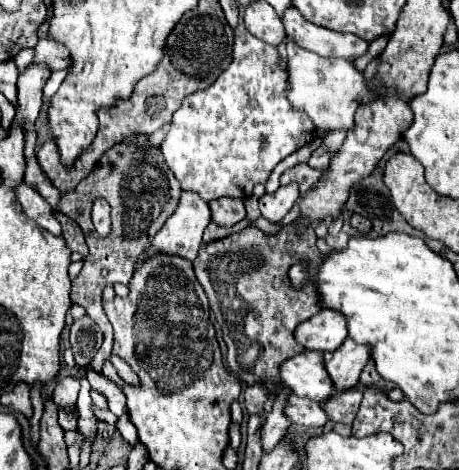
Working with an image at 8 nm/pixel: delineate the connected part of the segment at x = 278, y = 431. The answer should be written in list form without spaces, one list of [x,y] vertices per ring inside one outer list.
[[[281,384],[281,390],[279,390],[277,400],[275,400],[275,406],[273,406],[273,412],[267,416],[267,420],[263,424],[263,430],[261,430],[263,452],[273,450],[279,444],[279,440],[283,438],[285,430],[289,428],[289,420],[283,414],[283,406],[285,406],[285,398],[287,396],[289,396],[289,390]]]

